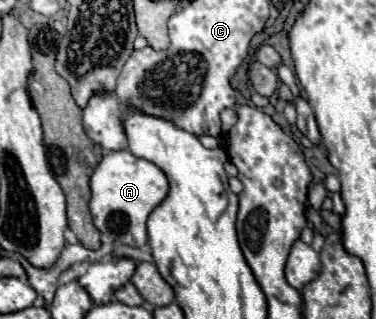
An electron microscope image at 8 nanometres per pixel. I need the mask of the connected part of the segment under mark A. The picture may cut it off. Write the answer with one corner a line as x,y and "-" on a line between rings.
116,150
104,154
90,178
90,188
90,212
94,216
96,228
122,244
144,246
148,242
146,220
150,212
168,196
170,186
166,174
156,164
136,158
128,150

